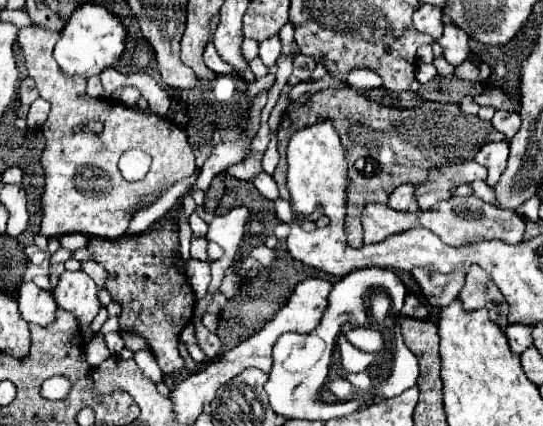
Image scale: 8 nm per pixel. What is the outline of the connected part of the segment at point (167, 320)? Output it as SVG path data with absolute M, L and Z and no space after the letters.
M170 218L140 236L122 236L114 242L92 238L88 246L88 250L108 270L106 288L112 294L112 300L122 304L120 328L134 330L148 340L164 374L184 366L184 358L178 350L178 338L182 328L190 322L196 304L180 264L178 248L178 232Z

